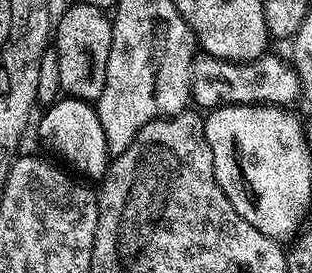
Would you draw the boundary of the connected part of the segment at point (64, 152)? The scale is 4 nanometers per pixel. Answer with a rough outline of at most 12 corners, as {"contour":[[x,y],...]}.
{"contour":[[63,95],[39,137],[80,178],[102,179],[113,154],[98,108]]}

